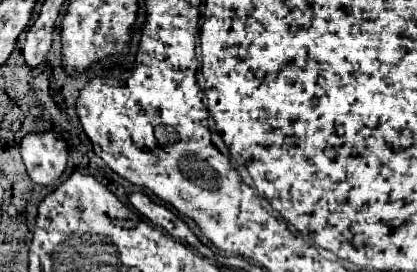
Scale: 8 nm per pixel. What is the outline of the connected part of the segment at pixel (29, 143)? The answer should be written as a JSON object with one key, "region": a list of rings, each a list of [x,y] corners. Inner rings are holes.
{"region":[[[30,133],[20,143],[20,153],[28,169],[28,177],[38,185],[52,185],[60,179],[68,161],[68,145],[62,135]]]}

